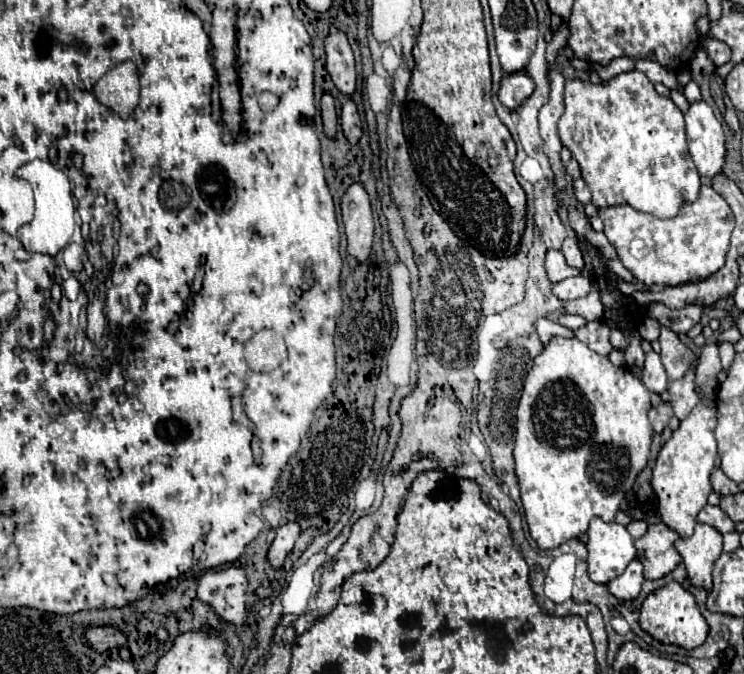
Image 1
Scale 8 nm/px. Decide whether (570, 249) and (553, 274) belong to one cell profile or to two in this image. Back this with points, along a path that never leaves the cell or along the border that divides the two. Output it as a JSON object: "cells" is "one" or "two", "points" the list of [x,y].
{"cells":"two","points":[[561,251],[562,254],[564,254],[564,256],[566,257],[567,263],[569,265],[572,265],[574,268],[584,269]]}

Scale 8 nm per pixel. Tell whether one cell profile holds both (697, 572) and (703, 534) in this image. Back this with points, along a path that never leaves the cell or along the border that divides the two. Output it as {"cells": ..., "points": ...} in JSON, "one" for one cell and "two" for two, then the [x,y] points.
{"cells":"one","points":[[702,553]]}

